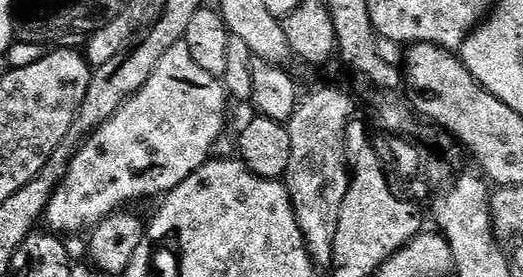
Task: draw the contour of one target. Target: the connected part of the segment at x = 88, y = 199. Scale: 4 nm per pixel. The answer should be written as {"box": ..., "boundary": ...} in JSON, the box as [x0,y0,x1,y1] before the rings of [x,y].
{"box":[47,43,229,237],"boundary":[[[187,43],[173,45],[142,89],[78,144],[65,177],[47,205],[48,228],[68,237],[94,228],[130,199],[166,196],[212,158],[211,150],[227,123],[227,103],[229,96],[222,78],[205,73],[193,61]]]}

